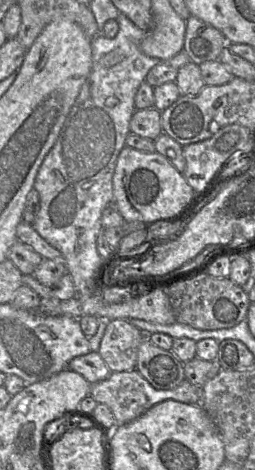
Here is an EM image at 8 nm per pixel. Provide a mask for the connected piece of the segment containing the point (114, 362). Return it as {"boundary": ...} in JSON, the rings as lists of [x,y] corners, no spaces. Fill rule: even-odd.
{"boundary":[[[117,318],[108,322],[98,352],[111,372],[136,368],[144,334],[152,333],[142,332],[127,319]]]}

